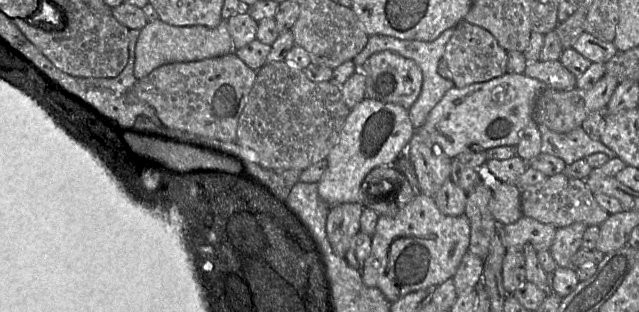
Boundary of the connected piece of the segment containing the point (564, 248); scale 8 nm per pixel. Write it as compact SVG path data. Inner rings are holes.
M578 222L557 228L549 251L558 267L571 267L571 258L581 248L582 238L587 227L586 224Z

